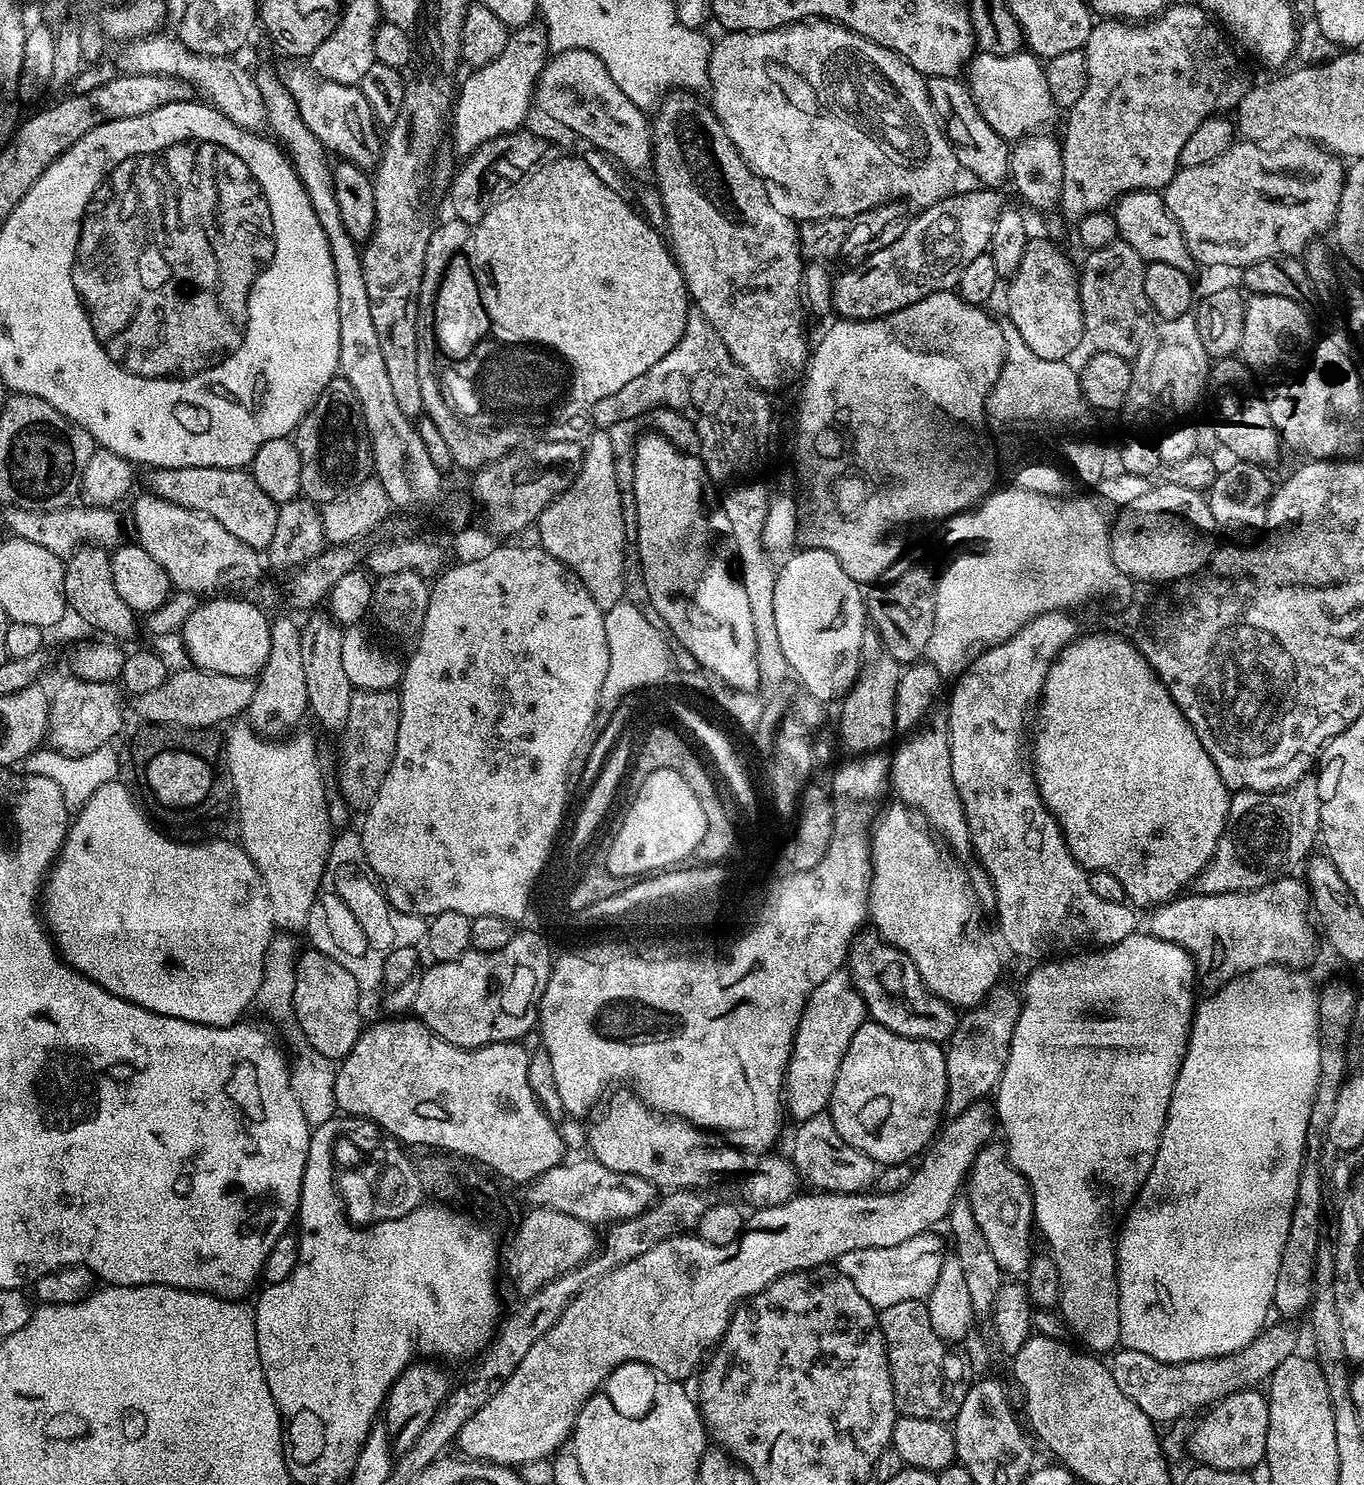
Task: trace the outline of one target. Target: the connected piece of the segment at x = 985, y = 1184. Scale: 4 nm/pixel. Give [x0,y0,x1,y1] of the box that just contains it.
[966,1142,1034,1273]

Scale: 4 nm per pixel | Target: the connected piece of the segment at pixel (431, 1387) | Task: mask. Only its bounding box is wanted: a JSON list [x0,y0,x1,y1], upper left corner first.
[382,1358,450,1454]

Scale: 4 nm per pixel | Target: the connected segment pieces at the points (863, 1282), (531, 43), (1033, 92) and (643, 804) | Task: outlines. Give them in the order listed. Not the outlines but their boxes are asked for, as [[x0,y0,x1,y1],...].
[[838,1231,946,1309],[450,22,549,158],[966,50,1058,142],[606,768,706,878]]

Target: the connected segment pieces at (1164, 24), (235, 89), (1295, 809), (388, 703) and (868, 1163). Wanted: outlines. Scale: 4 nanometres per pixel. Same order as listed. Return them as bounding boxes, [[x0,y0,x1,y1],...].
[[1058,2,1254,222],[118,35,268,133],[1190,774,1322,896],[336,691,399,810],[790,1111,878,1194]]

